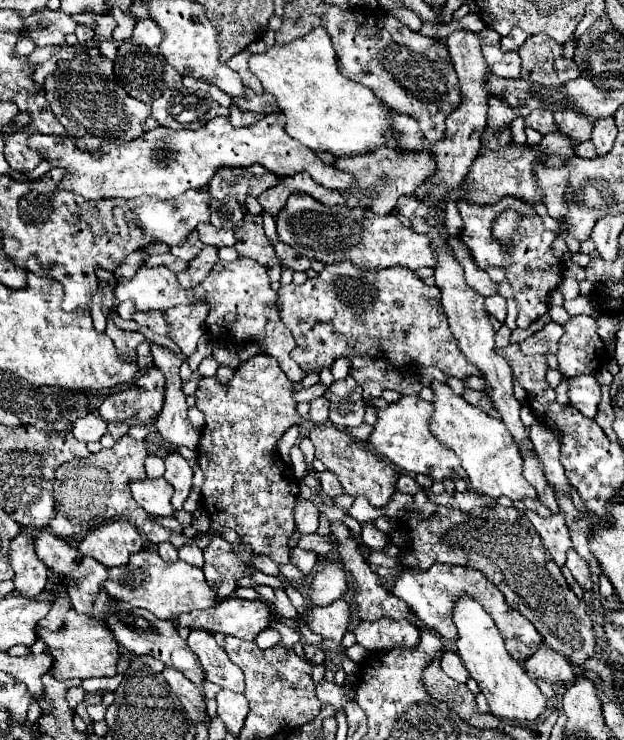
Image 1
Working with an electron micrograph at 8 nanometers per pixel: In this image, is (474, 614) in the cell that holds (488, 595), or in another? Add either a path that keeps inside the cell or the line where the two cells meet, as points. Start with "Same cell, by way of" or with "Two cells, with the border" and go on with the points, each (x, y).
Two cells, with the border (463, 597), (471, 597), (474, 601), (478, 601), (494, 621)

